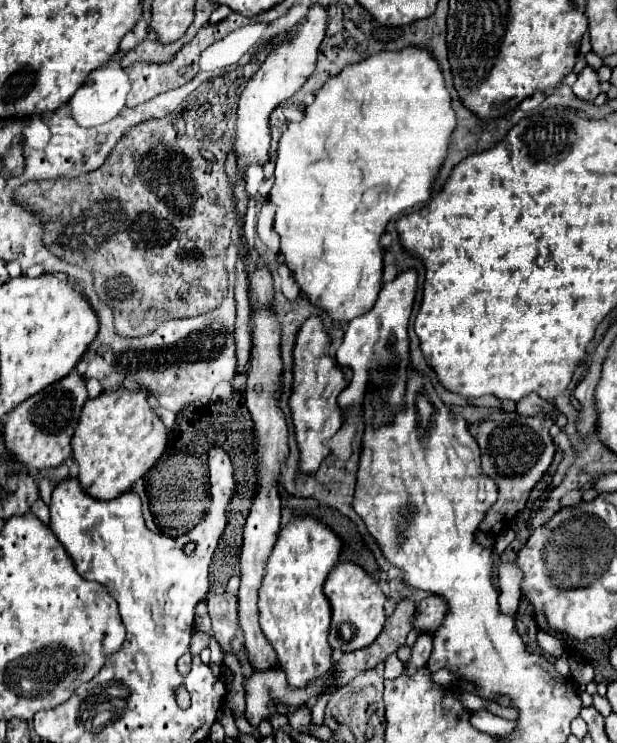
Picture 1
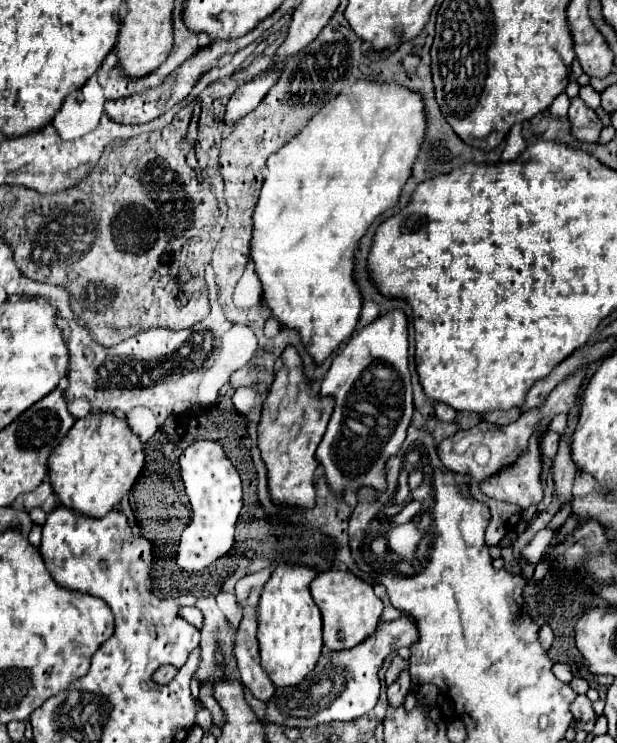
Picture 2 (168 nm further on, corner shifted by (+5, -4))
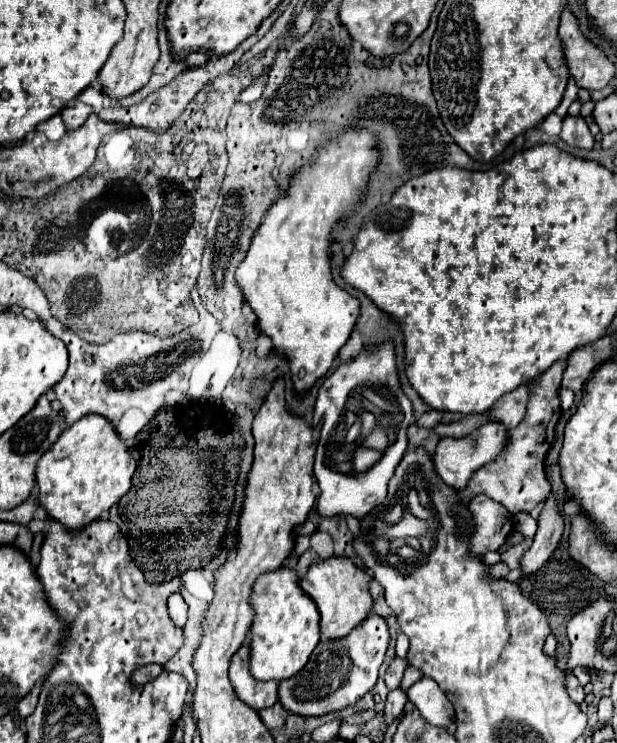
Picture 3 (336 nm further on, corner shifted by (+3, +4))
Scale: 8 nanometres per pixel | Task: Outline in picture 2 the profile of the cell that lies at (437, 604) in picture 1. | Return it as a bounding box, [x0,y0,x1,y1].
[264,615,418,727]

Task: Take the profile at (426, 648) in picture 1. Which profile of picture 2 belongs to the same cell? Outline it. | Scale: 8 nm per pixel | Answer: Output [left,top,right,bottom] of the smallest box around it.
[388,669,410,705]

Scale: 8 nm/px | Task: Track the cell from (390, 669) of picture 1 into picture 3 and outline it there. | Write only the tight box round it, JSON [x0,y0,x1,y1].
[400,667,422,691]

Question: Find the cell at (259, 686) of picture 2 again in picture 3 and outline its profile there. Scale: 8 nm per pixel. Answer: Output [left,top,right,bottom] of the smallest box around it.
[230,645,278,711]

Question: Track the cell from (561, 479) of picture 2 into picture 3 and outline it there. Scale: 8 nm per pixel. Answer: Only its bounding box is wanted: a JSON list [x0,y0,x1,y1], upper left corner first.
[520,495,564,577]

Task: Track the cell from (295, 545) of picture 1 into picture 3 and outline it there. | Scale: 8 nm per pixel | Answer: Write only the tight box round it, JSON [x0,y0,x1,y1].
[250,569,320,681]

